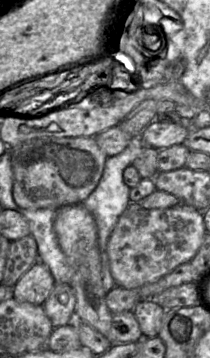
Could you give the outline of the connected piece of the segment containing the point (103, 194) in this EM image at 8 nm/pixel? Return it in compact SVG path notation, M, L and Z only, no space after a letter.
M135 139L126 149L124 149L121 153L115 155L115 156L112 156L112 157L108 157L106 162L105 162L105 165L104 165L104 171L103 171L103 174L102 174L102 177L97 185L97 187L95 188L95 190L90 194L90 196L84 200L82 202L82 205L93 215L94 219L95 219L95 222L96 222L96 225L97 225L97 233L98 233L98 246L99 246L99 249L101 251L101 253L106 253L106 248L107 248L107 244L108 244L108 239L119 219L119 217L126 211L126 209L128 208L128 206L131 204L130 202L130 199L129 199L129 194L130 194L130 188L124 183L124 180L123 180L123 173L124 173L124 170L126 167L132 165L133 161L135 160L135 158L140 154L141 150L144 148L144 147L149 147L149 146L144 146L143 142L140 140L140 139Z

